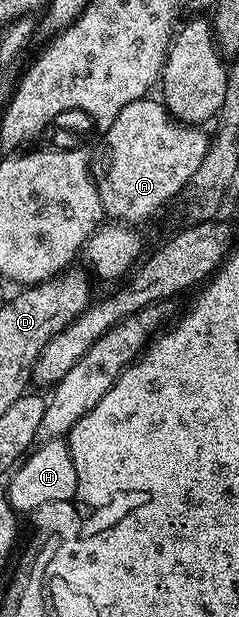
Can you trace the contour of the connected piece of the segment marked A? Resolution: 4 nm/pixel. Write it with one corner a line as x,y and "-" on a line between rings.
148,97
133,101
133,105
125,105
121,113
113,121
113,125
105,128
107,140
103,143
103,164
97,171
99,196
103,206
103,214
108,220
118,221
126,225
143,223
150,215
155,215
174,195
180,196
193,173
201,169
201,163
208,151
209,135
199,125
188,125
179,122
175,116
167,112
167,106
158,98

